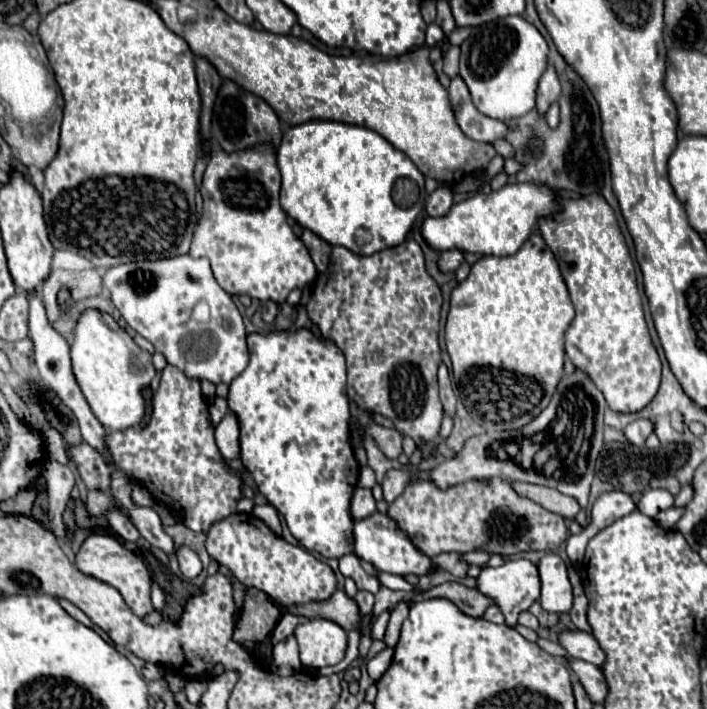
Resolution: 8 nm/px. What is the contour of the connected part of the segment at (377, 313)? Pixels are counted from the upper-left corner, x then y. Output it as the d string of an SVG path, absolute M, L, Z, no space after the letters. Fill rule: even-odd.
M407 239L397 247L387 247L373 255L357 255L345 247L333 247L329 269L317 277L315 291L307 305L309 317L321 329L321 335L331 339L347 359L347 395L363 411L389 417L401 435L415 441L417 449L409 457L411 465L419 465L423 459L419 445L439 435L443 417L437 393L441 349L433 329L437 327L439 331L441 303L441 289L425 271L421 247L413 239ZM407 297L423 297L423 301L425 297L435 297L435 311L431 303L425 303L421 307L425 323L399 329L395 325L399 325L403 315L417 307L413 299ZM425 313L429 313L429 317L425 317ZM401 359L405 359L405 363L397 363Z

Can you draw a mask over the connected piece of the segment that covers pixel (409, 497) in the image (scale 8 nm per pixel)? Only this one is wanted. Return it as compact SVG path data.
M491 477L487 479L487 485L483 481L469 481L459 483L447 489L439 489L429 479L417 479L407 485L407 489L389 505L389 515L397 521L397 525L409 533L413 543L429 557L435 557L439 553L469 553L469 551L485 551L489 555L515 555L521 551L555 551L565 539L565 519L557 513L551 513L543 509L539 503L517 495L511 481L503 477Z

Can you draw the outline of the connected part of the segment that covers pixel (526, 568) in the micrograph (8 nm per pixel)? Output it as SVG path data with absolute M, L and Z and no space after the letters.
M517 559L517 561L507 561L501 567L483 567L481 575L477 577L477 591L481 591L485 597L491 597L495 605L501 609L505 615L507 625L517 625L517 617L521 611L527 611L541 593L541 583L539 583L539 573L535 563L527 559Z

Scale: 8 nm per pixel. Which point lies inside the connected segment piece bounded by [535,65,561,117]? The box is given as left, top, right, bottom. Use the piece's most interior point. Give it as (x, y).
(549, 90)

